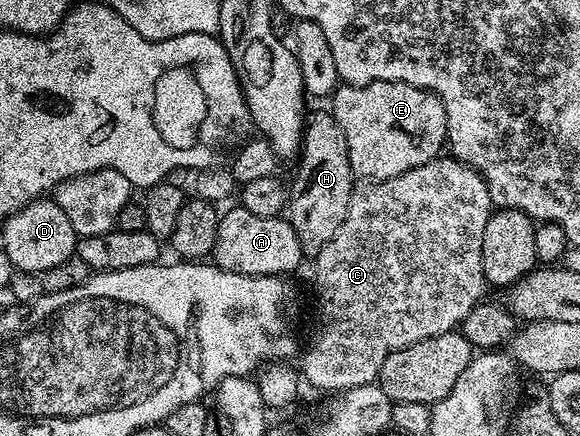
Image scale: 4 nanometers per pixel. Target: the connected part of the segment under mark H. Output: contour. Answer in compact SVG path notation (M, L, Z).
M329 110L311 112L307 116L296 163L298 169L292 185L290 183L286 217L298 235L305 258L314 259L345 221L354 188L346 135Z

